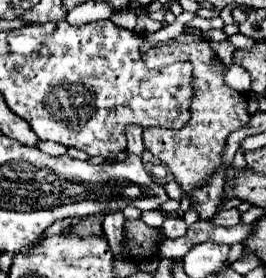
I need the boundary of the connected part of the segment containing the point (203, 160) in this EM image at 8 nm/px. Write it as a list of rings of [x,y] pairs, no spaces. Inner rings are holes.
[[[194,41],[194,43],[174,43],[150,49],[142,55],[142,59],[148,68],[167,66],[179,61],[190,61],[194,67],[194,87],[196,87],[196,99],[192,99],[192,119],[182,129],[162,129],[162,127],[148,127],[144,129],[144,145],[146,149],[160,159],[170,173],[174,175],[174,181],[186,191],[192,193],[194,189],[208,183],[208,179],[222,167],[222,151],[226,145],[226,139],[232,131],[238,131],[248,125],[250,113],[248,113],[248,99],[228,87],[224,83],[226,71],[214,69],[212,59],[216,53],[210,49],[208,41]]]

